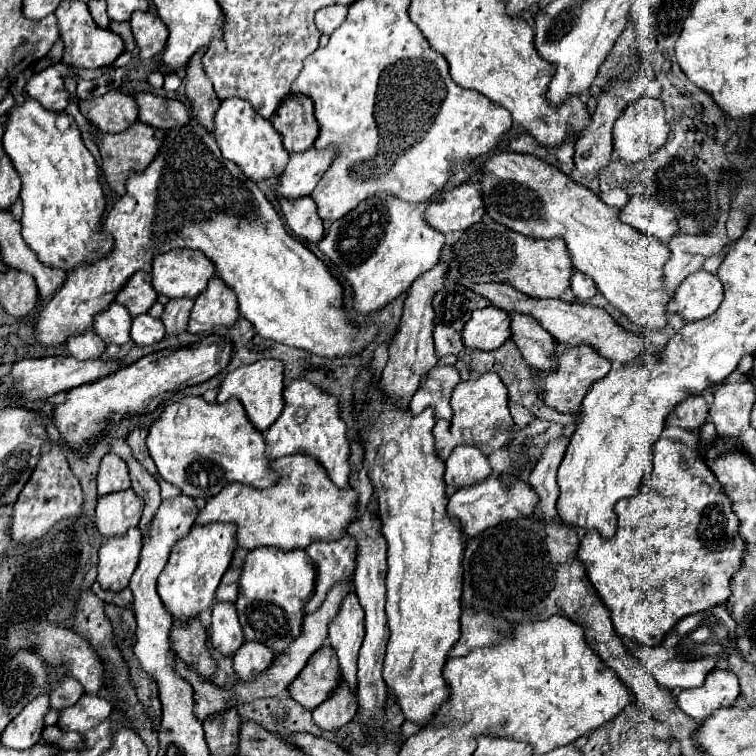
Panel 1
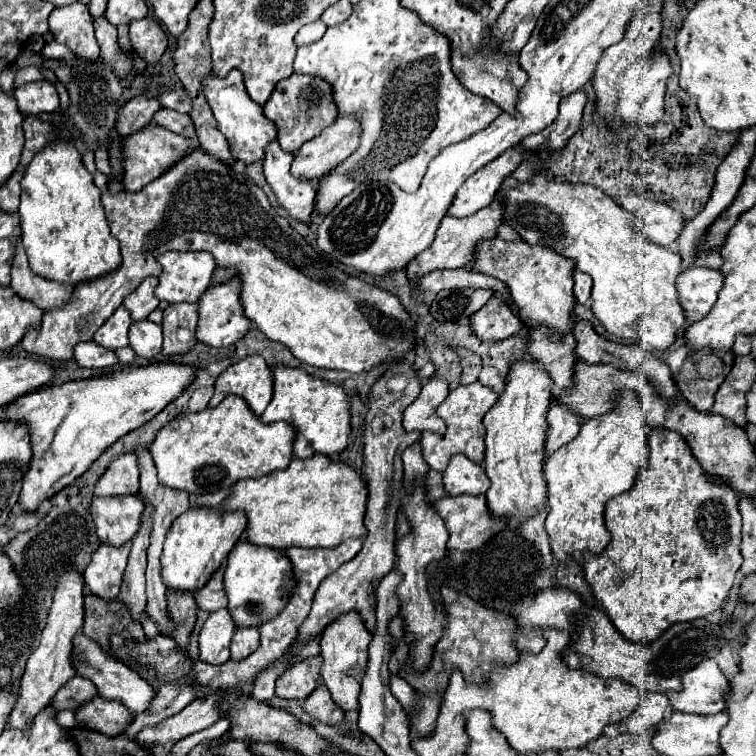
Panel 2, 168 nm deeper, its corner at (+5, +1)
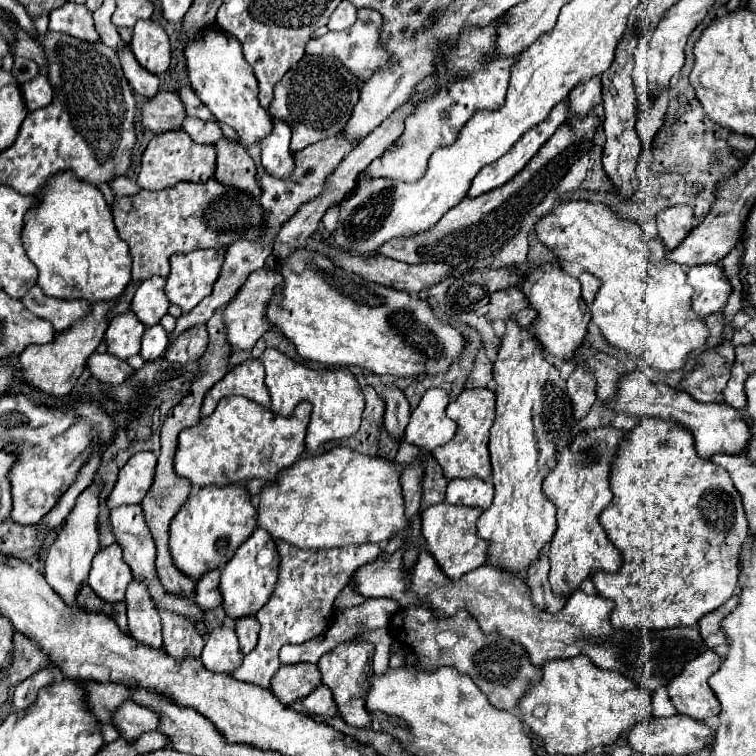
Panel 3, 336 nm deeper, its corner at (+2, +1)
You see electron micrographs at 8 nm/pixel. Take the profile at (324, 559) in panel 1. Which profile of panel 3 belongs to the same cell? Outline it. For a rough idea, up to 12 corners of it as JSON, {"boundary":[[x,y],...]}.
{"boundary":[[277,543],[279,581],[257,647],[233,671],[269,689],[279,649],[331,623],[333,601],[381,545]]}

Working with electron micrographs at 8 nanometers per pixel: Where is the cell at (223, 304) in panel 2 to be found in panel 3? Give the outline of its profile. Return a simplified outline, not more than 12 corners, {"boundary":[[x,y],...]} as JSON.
{"boundary":[[273,269],[253,271],[223,309],[227,341],[251,349],[271,327]]}

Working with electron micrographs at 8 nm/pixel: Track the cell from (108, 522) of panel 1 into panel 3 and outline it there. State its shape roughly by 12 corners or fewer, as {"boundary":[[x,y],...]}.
{"boundary":[[141,505],[109,513],[133,575],[155,605],[201,621],[195,603],[171,597],[155,575],[155,541]]}

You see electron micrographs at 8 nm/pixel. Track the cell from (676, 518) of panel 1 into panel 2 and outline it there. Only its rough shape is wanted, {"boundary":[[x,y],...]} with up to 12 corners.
{"boundary":[[652,431],[584,577],[626,639],[726,603],[738,495]]}

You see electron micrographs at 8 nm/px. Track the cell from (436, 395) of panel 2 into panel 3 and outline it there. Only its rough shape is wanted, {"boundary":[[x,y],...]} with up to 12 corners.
{"boundary":[[429,389],[411,413],[405,441],[427,451],[455,435],[449,395]]}

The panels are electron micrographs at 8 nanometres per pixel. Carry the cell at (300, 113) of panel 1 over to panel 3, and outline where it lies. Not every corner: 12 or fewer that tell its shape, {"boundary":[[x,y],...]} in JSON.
{"boundary":[[305,55],[275,85],[297,153],[337,135],[359,101],[333,57]]}

